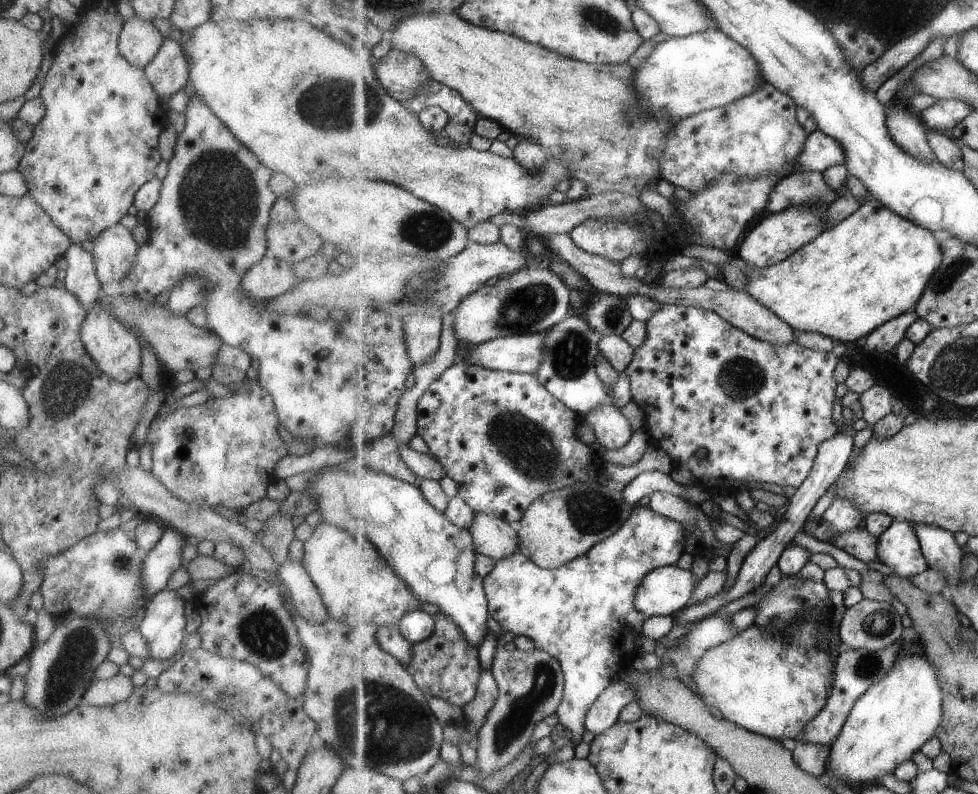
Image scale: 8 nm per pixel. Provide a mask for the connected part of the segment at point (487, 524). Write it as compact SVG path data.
M477 513L471 531L480 555L488 555L499 561L520 550L519 528L503 518Z

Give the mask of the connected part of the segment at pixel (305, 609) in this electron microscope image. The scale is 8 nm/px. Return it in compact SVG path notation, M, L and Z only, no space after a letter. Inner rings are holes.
M290 559L280 565L277 574L290 590L297 613L308 622L321 625L330 616L320 596L320 591L312 582L303 563Z

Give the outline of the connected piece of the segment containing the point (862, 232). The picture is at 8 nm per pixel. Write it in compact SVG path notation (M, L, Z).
M870 197L868 202L864 203L864 206L861 206L858 212L855 212L850 218L847 218L833 229L825 230L816 240L808 243L790 258L784 260L784 262L769 267L759 267L746 262L749 281L744 291L748 291L751 295L754 295L754 298L757 298L761 303L771 308L780 318L791 324L797 331L809 333L822 332L823 335L836 338L838 342L841 340L844 340L844 342L856 342L862 336L872 334L884 322L890 322L892 318L898 318L904 313L916 310L917 304L923 298L924 291L927 290L927 286L930 284L932 278L939 272L939 268L943 267L944 259L945 252L941 240L938 240L934 231L912 222L909 218L904 218L900 213L891 209L879 199Z

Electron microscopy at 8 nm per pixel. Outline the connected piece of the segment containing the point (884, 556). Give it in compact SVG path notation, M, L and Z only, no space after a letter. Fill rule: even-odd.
M896 519L880 538L879 560L893 569L892 574L910 579L931 568L923 541L909 520Z

